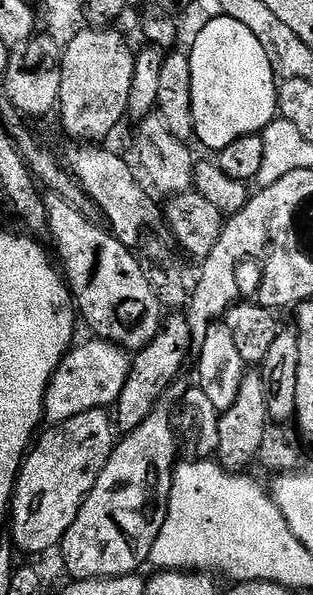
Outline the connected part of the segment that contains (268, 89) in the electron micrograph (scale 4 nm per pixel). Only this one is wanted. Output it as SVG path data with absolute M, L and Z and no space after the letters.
M216 16L206 23L196 34L195 45L189 48L193 74L193 136L205 147L212 148L212 153L218 154L242 136L262 133L263 129L271 125L279 110L279 89L275 71L269 62L269 54L265 54L265 46L257 42L256 36L249 29L241 26L241 22L237 22L232 16Z

